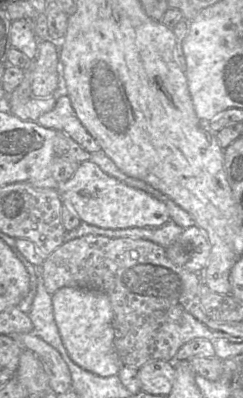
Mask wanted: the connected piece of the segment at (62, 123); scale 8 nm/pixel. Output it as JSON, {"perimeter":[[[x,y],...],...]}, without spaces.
{"perimeter":[[[67,95],[58,97],[55,107],[50,112],[41,115],[36,122],[43,127],[67,134],[90,153],[101,151],[98,142],[77,117]]]}

